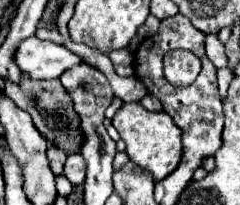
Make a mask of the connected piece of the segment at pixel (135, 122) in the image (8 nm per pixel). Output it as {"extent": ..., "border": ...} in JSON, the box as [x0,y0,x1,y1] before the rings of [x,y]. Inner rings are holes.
{"extent":[113,103,183,181],"border":[[[123,103],[123,107],[113,117],[113,125],[119,131],[119,137],[125,141],[125,153],[133,163],[143,167],[153,175],[155,181],[165,179],[177,169],[183,157],[181,131],[175,127],[173,119],[165,111],[147,111],[141,103]]]}

